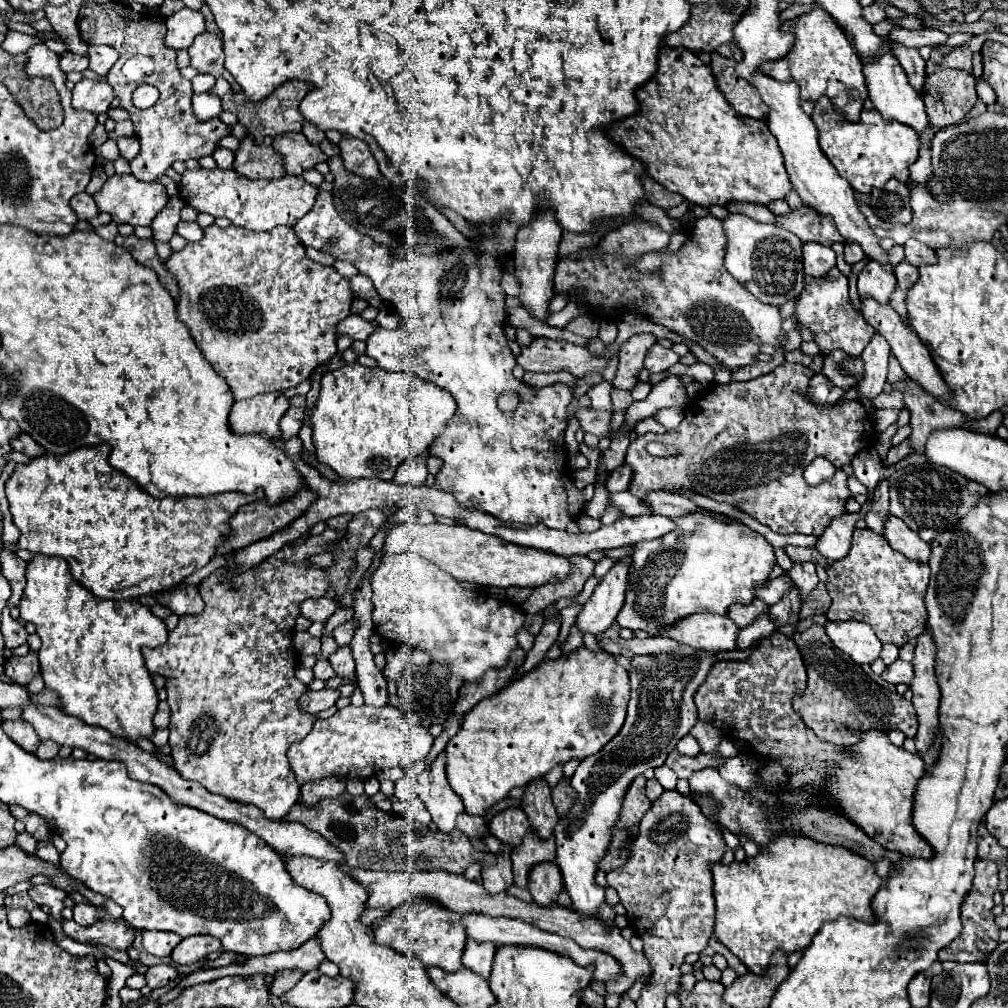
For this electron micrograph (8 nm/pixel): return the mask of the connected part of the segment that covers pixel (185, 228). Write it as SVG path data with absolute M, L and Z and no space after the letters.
M180 222L178 224L178 234L184 236L188 242L198 242L204 236L204 230L196 222Z

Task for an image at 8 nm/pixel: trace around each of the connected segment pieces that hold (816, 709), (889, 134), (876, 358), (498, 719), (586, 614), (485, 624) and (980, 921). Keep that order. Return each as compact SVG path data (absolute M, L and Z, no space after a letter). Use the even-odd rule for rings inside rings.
M812 626L806 632L796 634L794 642L808 670L808 688L804 694L794 696L792 706L820 740L836 746L854 746L856 734L852 730L866 732L878 726L884 730L900 730L906 738L916 736L918 722L912 702L898 692L880 688L872 678L868 678L860 664L830 642L824 626Z
M826 96L816 100L812 120L818 126L822 152L856 192L866 194L872 188L884 186L890 178L898 178L900 182L908 180L908 166L918 158L918 134L910 126L886 122L878 110L862 110L860 122L848 122Z
M874 334L874 338L868 342L868 346L860 354L860 358L866 364L866 374L864 374L864 382L858 384L858 392L864 398L872 400L882 392L882 388L886 384L890 346L880 334Z
M580 648L558 660L544 660L536 670L514 680L506 690L486 698L466 714L458 734L446 746L446 776L452 790L462 798L470 816L488 816L496 802L508 798L516 786L526 786L532 780L546 776L554 766L564 766L568 760L582 760L602 750L624 724L626 706L630 700L628 672L616 664L606 652L590 652Z
M622 558L596 586L594 594L582 606L576 618L576 628L580 630L580 634L588 632L596 636L612 626L612 622L616 620L616 614L624 604L628 566L630 566L630 558Z
M392 554L380 560L378 570L372 576L372 622L380 638L390 646L412 646L422 648L432 662L446 666L460 680L474 684L484 678L492 668L508 664L510 654L518 648L518 632L524 628L524 612L508 601L498 600L486 593L470 591L460 586L456 578L440 570L430 560L418 554Z
M978 860L976 862L976 876L972 882L970 892L966 894L962 908L960 908L960 920L962 920L962 932L956 940L952 940L946 948L938 952L938 960L956 960L956 962L982 962L986 952L992 952L998 946L998 934L1000 928L994 922L994 902L992 894L998 888L998 866L990 860Z

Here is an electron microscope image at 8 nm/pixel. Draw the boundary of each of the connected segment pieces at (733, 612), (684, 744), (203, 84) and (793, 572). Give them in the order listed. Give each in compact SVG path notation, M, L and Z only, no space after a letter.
M754 600L752 604L738 604L738 606L730 606L730 618L736 622L736 626L740 626L740 628L746 628L746 626L750 626L756 618L760 618L760 616L764 616L764 614L768 614L768 604L766 602L762 602L762 600Z
M686 734L686 736L678 742L676 750L678 750L680 754L684 754L684 756L696 756L696 754L700 752L700 746L698 746L698 742L696 742L690 734Z
M198 74L198 76L192 78L192 90L194 90L194 94L210 92L214 84L216 84L216 78L208 76L208 74Z
M804 562L804 564L794 564L790 570L788 570L788 574L792 576L792 580L794 580L794 584L796 584L796 588L798 588L798 592L800 592L800 600L804 602L810 594L812 594L812 590L818 586L818 576L816 576L816 566L814 564L810 564L810 562Z

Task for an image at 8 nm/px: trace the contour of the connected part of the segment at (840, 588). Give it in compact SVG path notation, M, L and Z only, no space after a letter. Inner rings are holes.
M854 530L852 548L846 558L836 560L828 566L828 592L832 606L826 612L828 620L846 622L862 620L868 622L882 642L896 646L916 638L926 624L926 588L930 580L930 566L908 560L896 552L888 540L872 530Z

